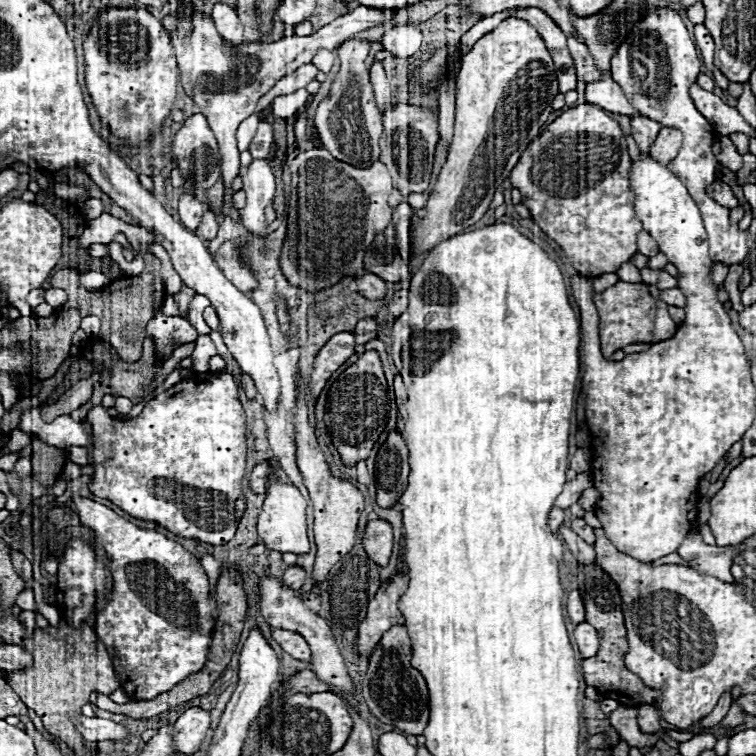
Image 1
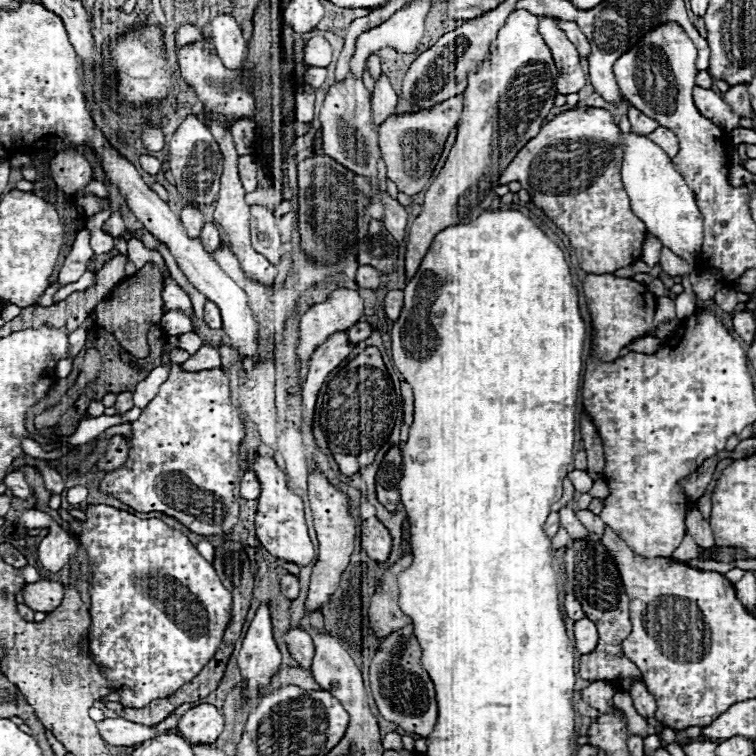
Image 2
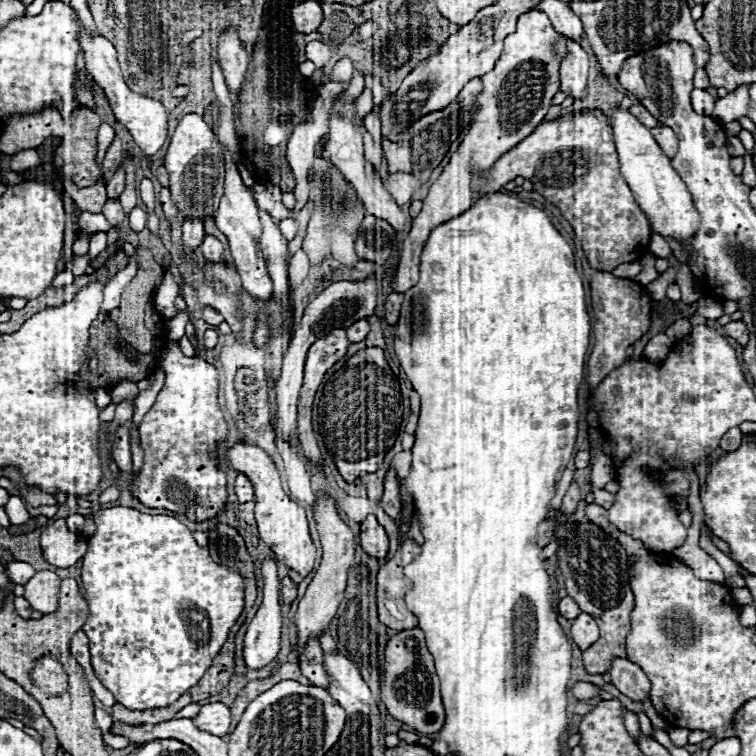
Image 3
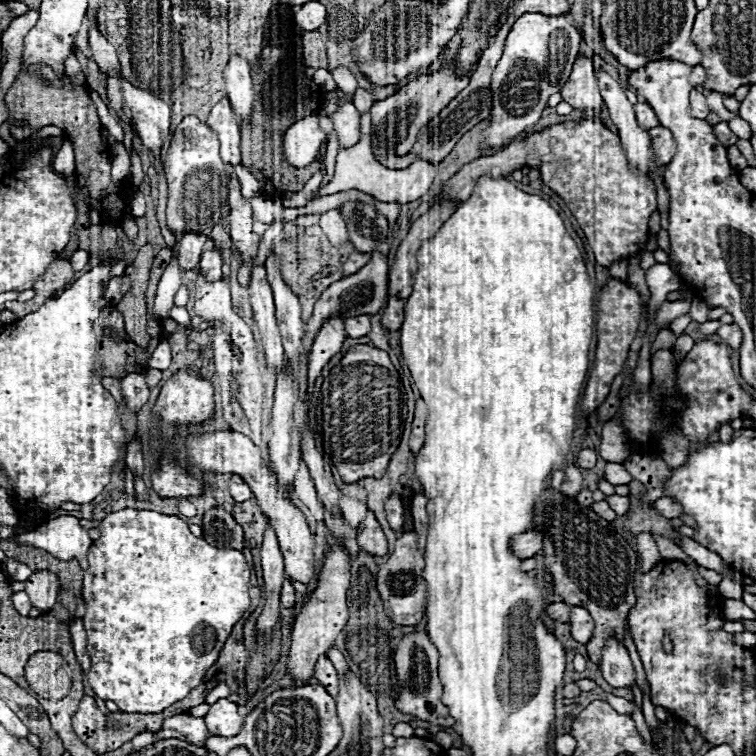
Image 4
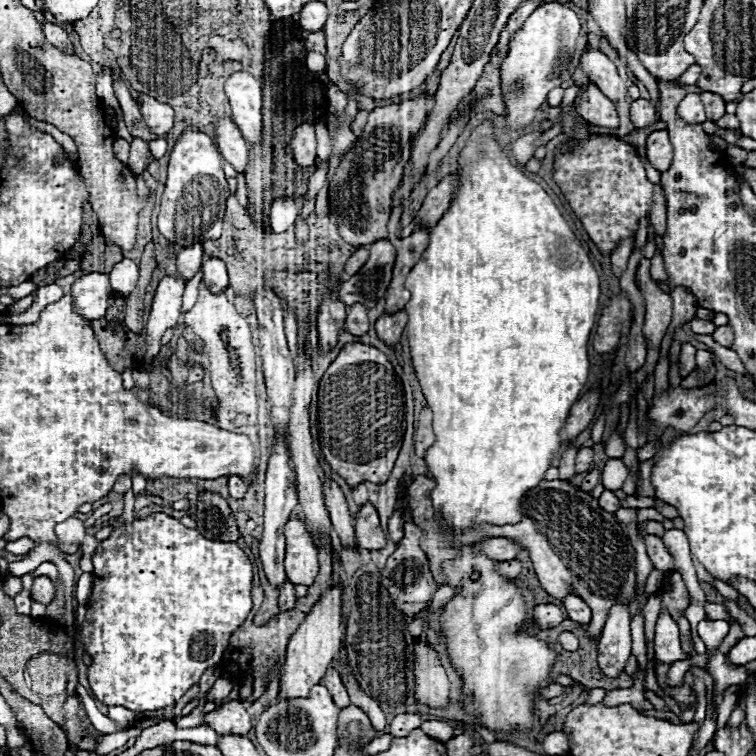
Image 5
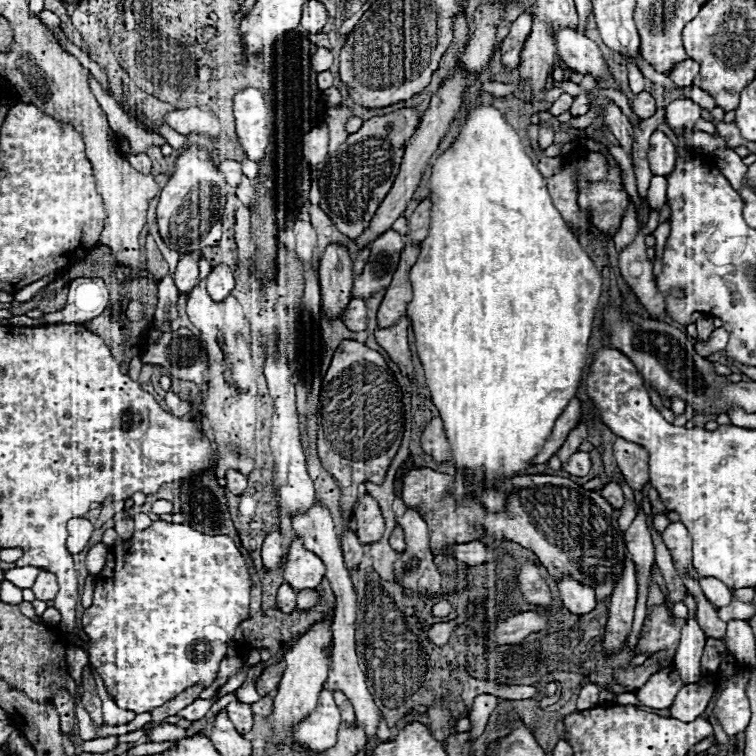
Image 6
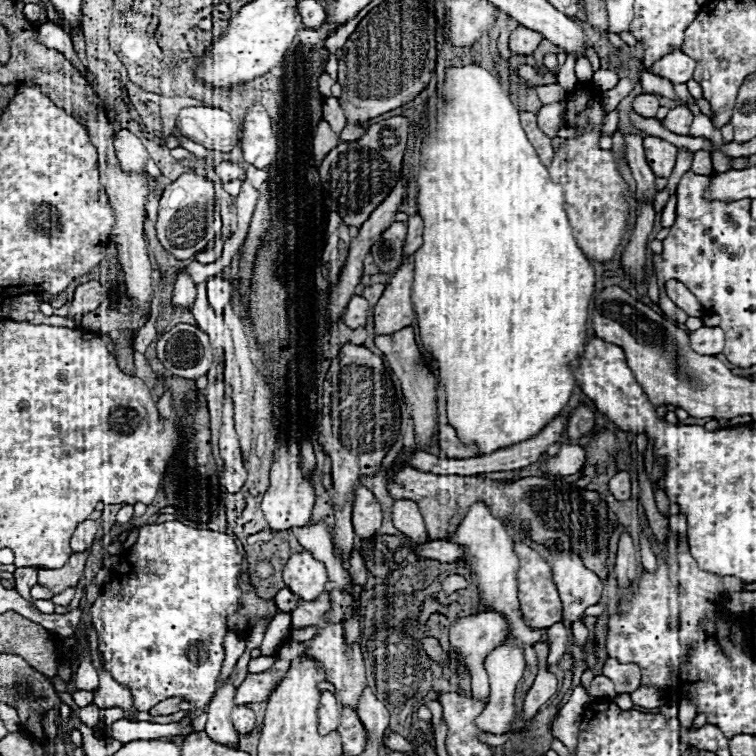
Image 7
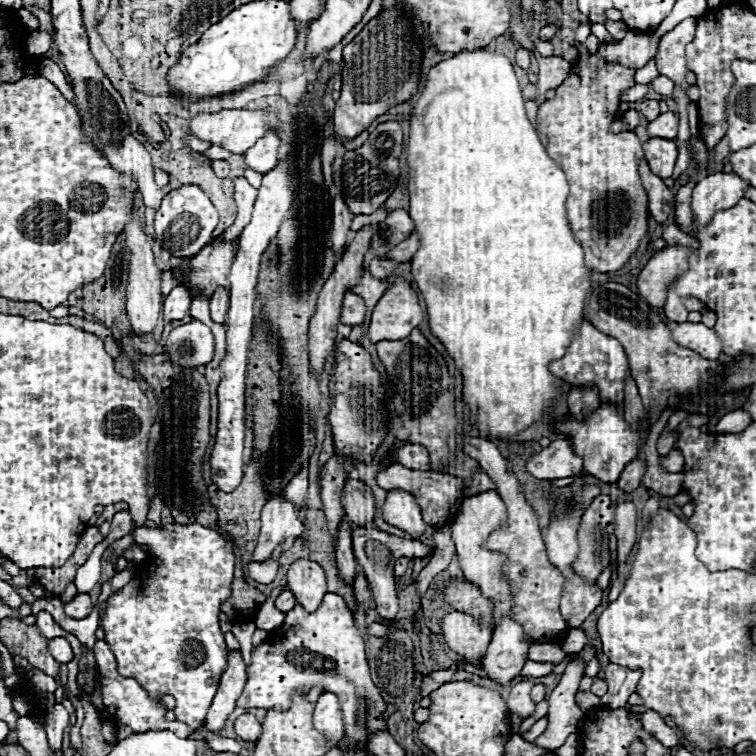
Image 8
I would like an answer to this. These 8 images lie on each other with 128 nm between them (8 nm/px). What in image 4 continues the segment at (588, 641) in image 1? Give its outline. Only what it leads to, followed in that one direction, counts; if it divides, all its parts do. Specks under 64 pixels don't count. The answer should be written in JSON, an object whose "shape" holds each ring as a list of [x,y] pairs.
{"shape":[[[574,606],[570,612],[570,626],[572,626],[572,638],[580,644],[586,644],[594,630],[594,620],[590,618],[588,610],[582,606]]]}

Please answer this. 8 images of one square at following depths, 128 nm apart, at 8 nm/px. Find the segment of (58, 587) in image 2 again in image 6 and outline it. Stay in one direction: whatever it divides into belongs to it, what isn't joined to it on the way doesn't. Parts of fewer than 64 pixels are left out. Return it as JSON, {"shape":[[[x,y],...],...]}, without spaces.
{"shape":[[[40,572],[40,576],[36,578],[34,586],[32,586],[32,592],[36,594],[38,600],[52,600],[58,592],[58,580],[52,572]]]}

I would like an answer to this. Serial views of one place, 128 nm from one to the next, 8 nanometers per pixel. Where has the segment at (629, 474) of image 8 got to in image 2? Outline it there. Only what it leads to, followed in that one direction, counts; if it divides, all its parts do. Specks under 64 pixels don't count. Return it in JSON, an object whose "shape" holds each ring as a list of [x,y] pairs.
{"shape":[[[576,510],[576,516],[578,516],[578,520],[588,528],[588,532],[592,532],[592,534],[596,534],[596,536],[602,536],[604,534],[604,522],[600,520],[600,516],[596,516],[594,512],[590,512],[590,510]]]}

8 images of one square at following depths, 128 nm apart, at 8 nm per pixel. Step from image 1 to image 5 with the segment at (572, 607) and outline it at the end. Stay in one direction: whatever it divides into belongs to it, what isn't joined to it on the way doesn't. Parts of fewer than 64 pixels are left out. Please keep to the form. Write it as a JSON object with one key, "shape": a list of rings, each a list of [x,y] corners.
{"shape":[[[538,604],[534,608],[534,614],[532,614],[532,624],[538,628],[538,630],[548,630],[548,628],[554,628],[562,622],[562,610],[554,604]]]}

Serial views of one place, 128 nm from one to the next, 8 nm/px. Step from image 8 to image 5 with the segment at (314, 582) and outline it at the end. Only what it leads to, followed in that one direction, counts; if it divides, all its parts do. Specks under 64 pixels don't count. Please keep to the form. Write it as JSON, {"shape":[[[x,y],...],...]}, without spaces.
{"shape":[[[290,518],[284,526],[286,536],[286,576],[292,584],[310,586],[318,576],[318,550],[308,538],[304,524]]]}

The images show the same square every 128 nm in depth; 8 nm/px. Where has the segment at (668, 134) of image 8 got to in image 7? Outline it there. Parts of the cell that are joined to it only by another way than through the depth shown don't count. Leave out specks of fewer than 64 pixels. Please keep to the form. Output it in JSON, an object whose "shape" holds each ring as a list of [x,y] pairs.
{"shape":[[[676,106],[676,108],[668,110],[666,118],[662,120],[662,126],[668,128],[670,132],[674,132],[674,134],[688,136],[690,122],[692,122],[692,112],[688,108],[684,108],[684,106]]]}

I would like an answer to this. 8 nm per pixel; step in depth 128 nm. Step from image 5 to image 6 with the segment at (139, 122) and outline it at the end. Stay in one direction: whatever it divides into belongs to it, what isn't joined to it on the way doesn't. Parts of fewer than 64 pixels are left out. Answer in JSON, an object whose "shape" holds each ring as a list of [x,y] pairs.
{"shape":[[[160,126],[158,130],[156,130],[160,136],[164,136],[166,140],[168,140],[168,144],[172,146],[172,148],[176,148],[176,150],[180,150],[180,148],[184,148],[186,144],[188,144],[188,138],[184,136],[184,134],[178,134],[176,130],[172,130],[170,126]]]}

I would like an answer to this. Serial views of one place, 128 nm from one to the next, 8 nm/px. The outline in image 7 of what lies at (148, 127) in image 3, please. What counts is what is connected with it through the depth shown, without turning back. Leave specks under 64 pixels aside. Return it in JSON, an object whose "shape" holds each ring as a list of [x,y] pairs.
{"shape":[[[208,106],[184,108],[178,114],[176,128],[192,142],[220,152],[230,152],[236,148],[236,144],[242,140],[244,130],[242,124],[236,126],[234,118],[230,118],[228,112]]]}

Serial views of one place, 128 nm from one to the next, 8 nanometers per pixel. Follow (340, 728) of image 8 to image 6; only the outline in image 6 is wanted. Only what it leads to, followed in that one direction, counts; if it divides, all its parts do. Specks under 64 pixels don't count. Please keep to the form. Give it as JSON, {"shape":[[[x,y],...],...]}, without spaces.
{"shape":[[[322,690],[318,708],[296,728],[296,740],[310,752],[324,752],[336,744],[336,732],[340,728],[340,710],[334,704],[332,692]]]}

